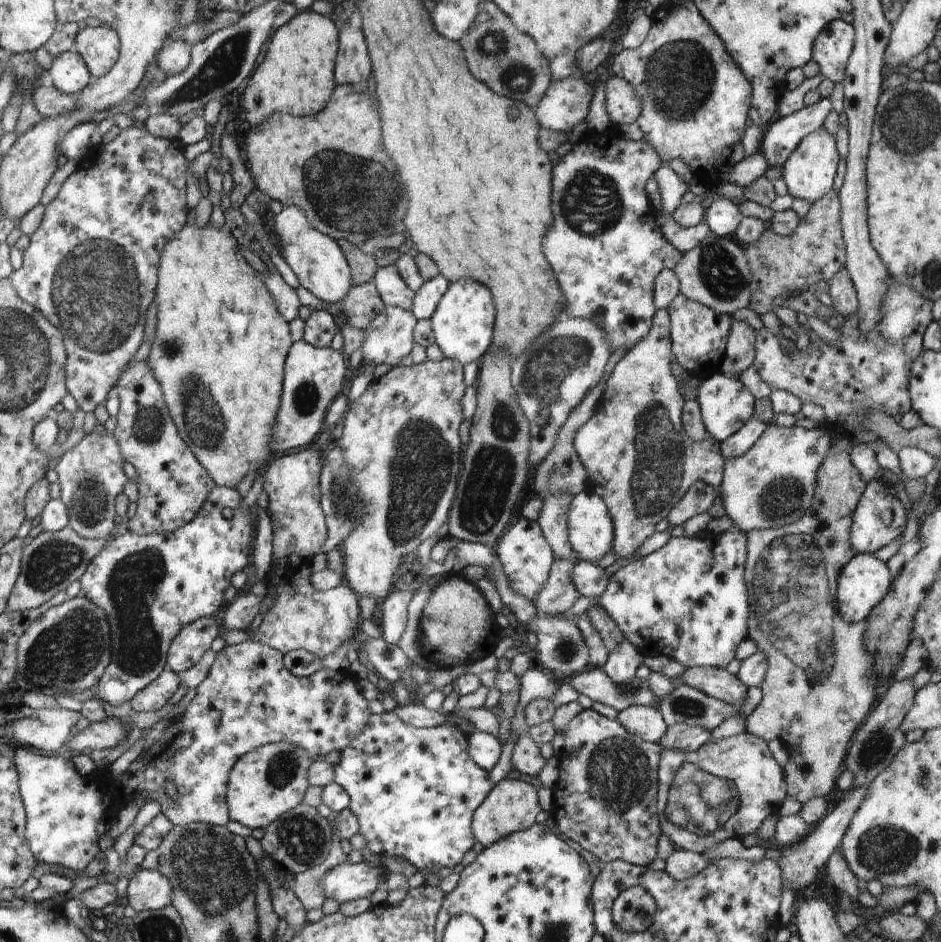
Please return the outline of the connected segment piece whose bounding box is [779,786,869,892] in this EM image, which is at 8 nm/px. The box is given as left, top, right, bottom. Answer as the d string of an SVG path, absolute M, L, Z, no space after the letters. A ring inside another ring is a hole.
M860 786L849 790L850 793L847 794L847 797L844 797L830 814L812 828L811 834L801 844L793 845L786 849L780 849L783 853L782 861L779 861L781 864L782 877L785 877L785 880L790 885L793 892L814 884L814 880L820 876L818 869L824 868L827 861L840 847L851 819L858 811L858 808L860 808L861 803L866 799L868 790L868 786Z

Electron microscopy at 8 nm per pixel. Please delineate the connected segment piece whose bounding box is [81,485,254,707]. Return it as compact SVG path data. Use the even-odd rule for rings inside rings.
M220 487L212 492L210 499L205 503L205 508L200 512L200 515L189 526L182 528L174 533L159 533L154 535L140 535L128 531L124 535L114 537L105 550L90 564L88 572L81 579L83 586L82 594L92 600L94 604L100 605L102 609L109 614L110 625L113 630L113 664L110 664L108 671L102 678L101 684L93 689L93 692L103 701L111 703L114 706L120 706L125 702L131 702L143 690L150 687L156 680L161 679L162 674L169 668L169 655L173 648L174 642L181 636L184 627L193 624L194 621L202 618L216 617L216 611L223 610L224 600L226 600L226 590L232 586L232 576L236 570L242 570L248 564L250 558L250 544L254 540L254 522L250 516L249 509L246 511L241 508L242 496L238 494L238 490L234 488Z

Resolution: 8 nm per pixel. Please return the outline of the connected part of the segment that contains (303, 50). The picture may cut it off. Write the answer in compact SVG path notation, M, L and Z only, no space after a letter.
M308 10L279 27L270 40L266 58L242 92L242 105L251 126L263 125L279 113L302 118L325 111L333 97L334 52L339 52L338 30L328 15Z

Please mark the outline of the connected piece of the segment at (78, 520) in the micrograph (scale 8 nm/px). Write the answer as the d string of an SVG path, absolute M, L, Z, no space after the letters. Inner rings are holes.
M95 431L86 435L82 442L69 450L57 461L56 471L59 473L59 483L63 489L62 499L69 506L71 526L86 539L108 539L116 531L117 500L124 493L128 476L124 472L124 461L120 441L112 432L104 435Z

